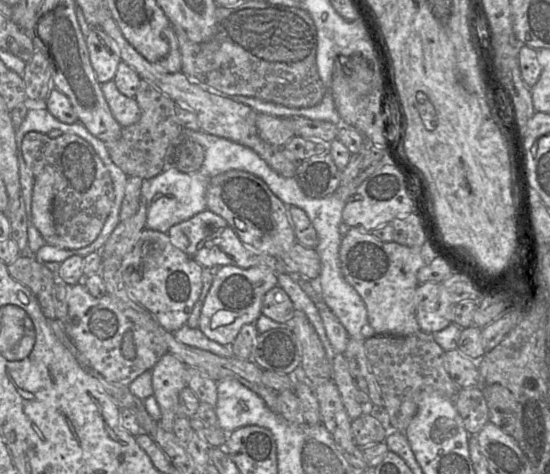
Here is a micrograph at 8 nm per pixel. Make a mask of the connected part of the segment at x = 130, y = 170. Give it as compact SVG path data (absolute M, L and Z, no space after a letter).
M141 79L134 99L141 111L140 119L130 126L122 127L120 137L114 142L106 143L106 146L111 160L128 177L149 180L170 166L167 162L167 149L173 141L183 136L184 128L177 123L177 104L149 82Z

